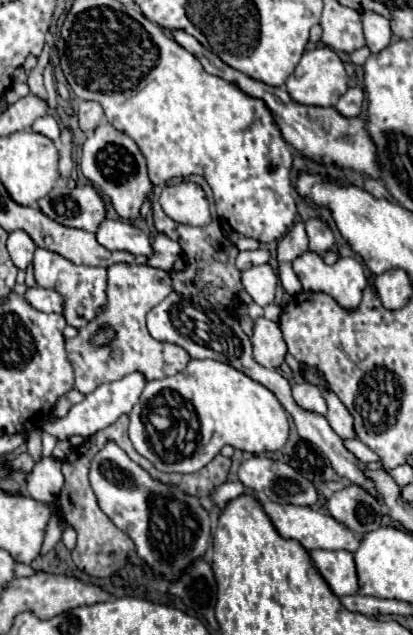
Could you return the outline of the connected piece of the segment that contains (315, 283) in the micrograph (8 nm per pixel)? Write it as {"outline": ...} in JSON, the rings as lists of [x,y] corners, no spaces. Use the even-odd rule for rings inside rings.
{"outline":[[[304,252],[304,256],[298,256],[296,260],[292,260],[292,268],[296,272],[296,276],[302,282],[304,290],[312,290],[312,292],[324,292],[332,296],[342,308],[346,310],[354,310],[360,304],[362,298],[362,290],[366,288],[366,276],[364,276],[364,268],[362,264],[354,257],[340,258],[334,266],[324,264],[324,260],[316,254],[316,252]]]}

